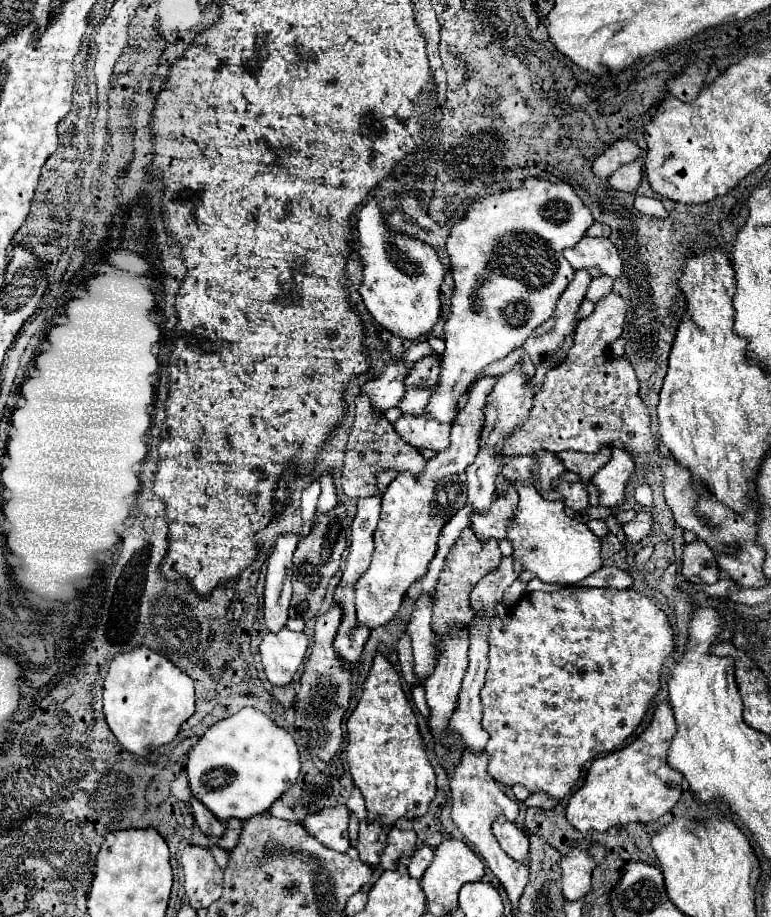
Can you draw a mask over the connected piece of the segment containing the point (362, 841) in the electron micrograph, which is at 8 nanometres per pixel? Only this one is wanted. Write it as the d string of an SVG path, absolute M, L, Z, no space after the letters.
M366 819L360 821L360 837L358 837L356 849L360 853L360 859L364 863L368 863L370 867L378 865L378 857L386 847L386 837L388 837L386 831L388 829L384 825L380 825L378 821L374 821L374 823L368 823Z

